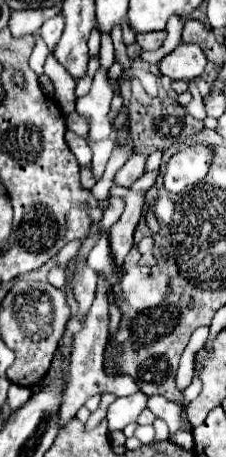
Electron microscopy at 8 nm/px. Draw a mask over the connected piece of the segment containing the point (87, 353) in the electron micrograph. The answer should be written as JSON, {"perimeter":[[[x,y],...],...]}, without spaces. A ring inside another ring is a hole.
{"perimeter":[[[99,275],[95,303],[91,305],[91,309],[83,317],[83,331],[79,331],[79,335],[75,335],[75,339],[73,339],[71,363],[67,367],[67,379],[65,379],[65,387],[63,387],[63,405],[59,407],[59,429],[75,417],[79,407],[91,395],[107,391],[115,397],[125,397],[125,395],[133,395],[139,391],[133,377],[129,375],[115,376],[116,378],[107,377],[103,371],[103,351],[105,351],[107,331],[109,331],[109,299],[107,299],[109,289],[111,289],[111,283],[107,283],[107,279],[103,279],[103,275]]]}

